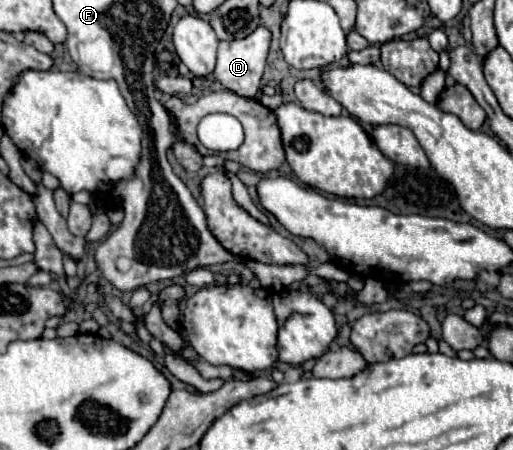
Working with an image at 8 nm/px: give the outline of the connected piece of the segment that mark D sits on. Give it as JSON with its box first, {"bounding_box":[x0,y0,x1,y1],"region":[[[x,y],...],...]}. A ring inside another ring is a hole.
{"bounding_box":[213,26,271,98],"region":[[[259,26],[253,34],[249,34],[243,40],[233,40],[233,42],[219,42],[219,52],[217,52],[217,66],[213,70],[213,76],[231,92],[245,96],[245,98],[255,98],[255,92],[259,90],[267,52],[271,44],[271,34],[265,26]]]}

